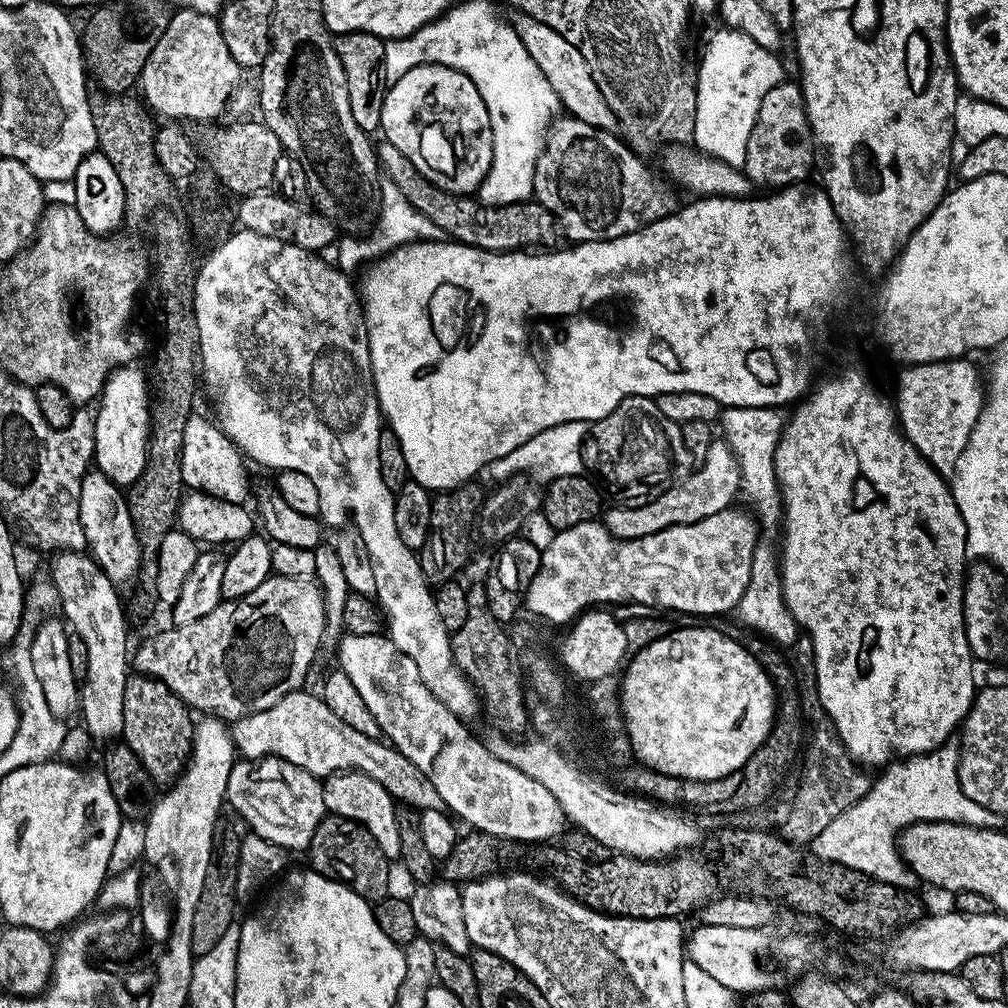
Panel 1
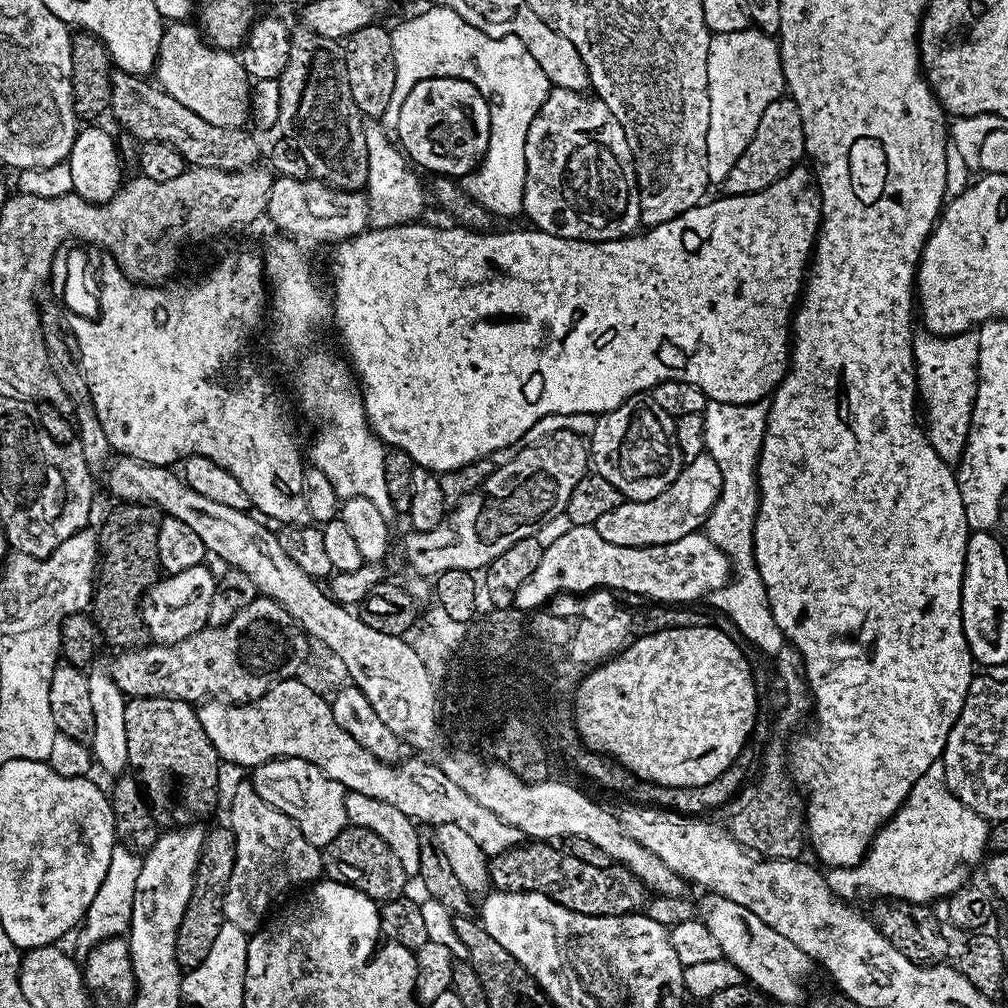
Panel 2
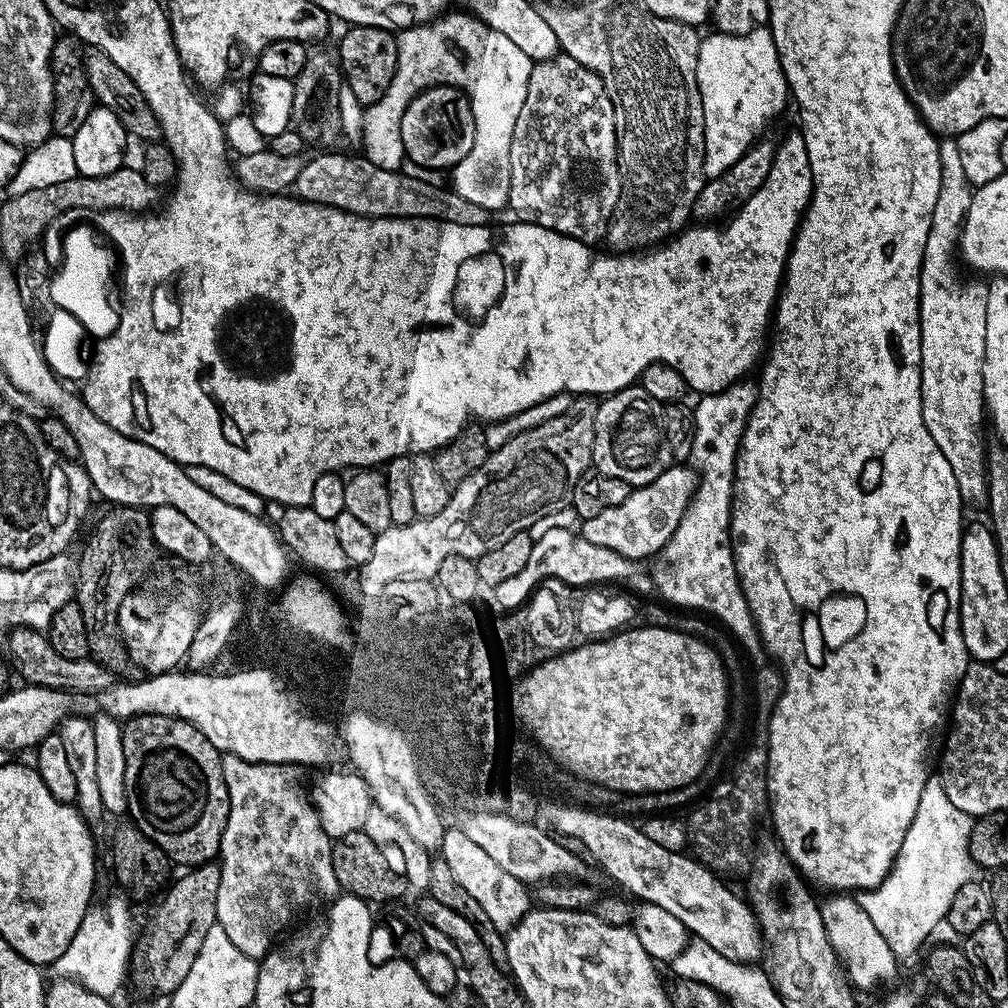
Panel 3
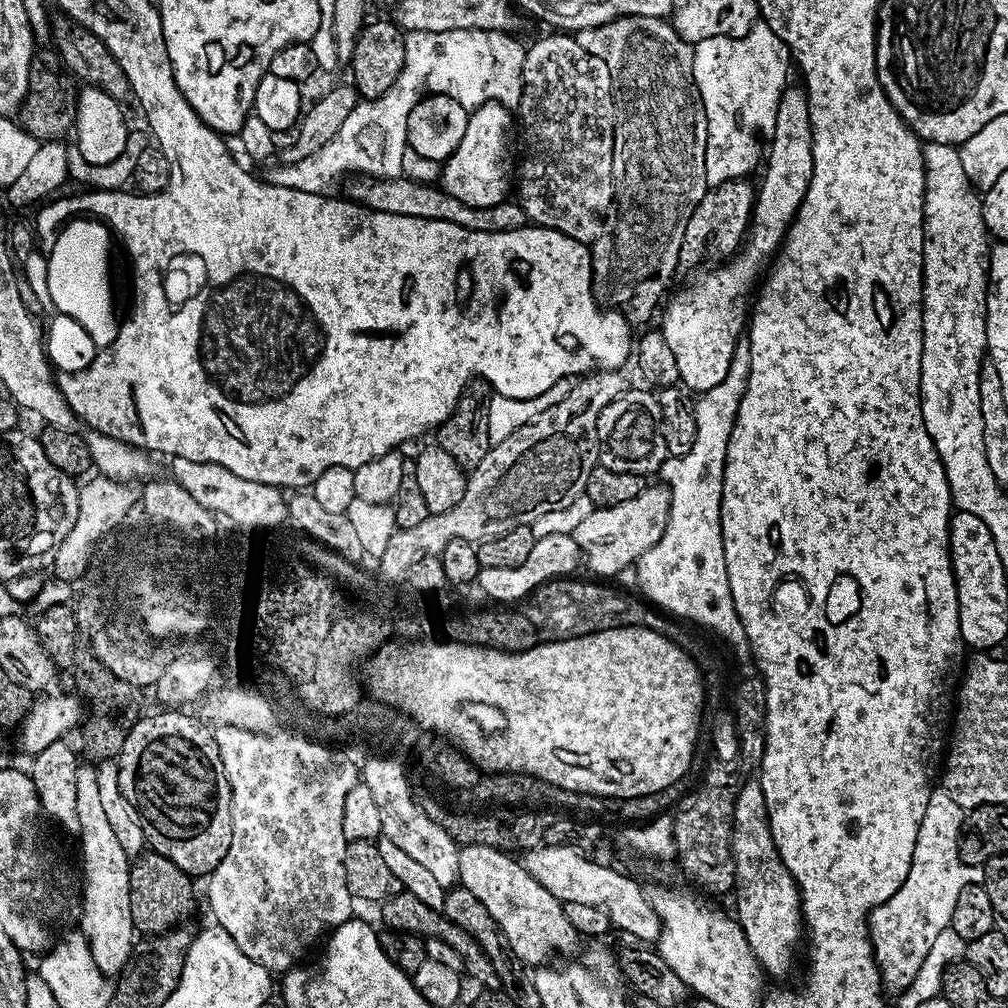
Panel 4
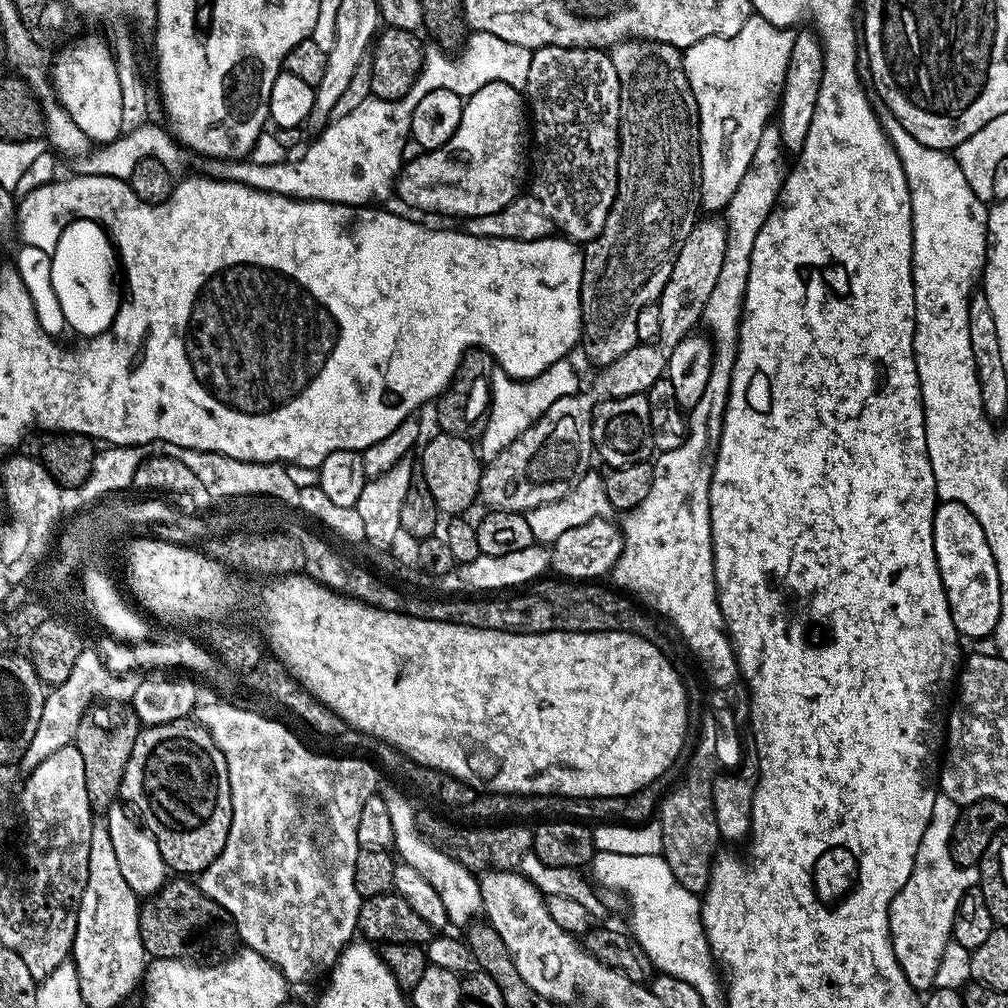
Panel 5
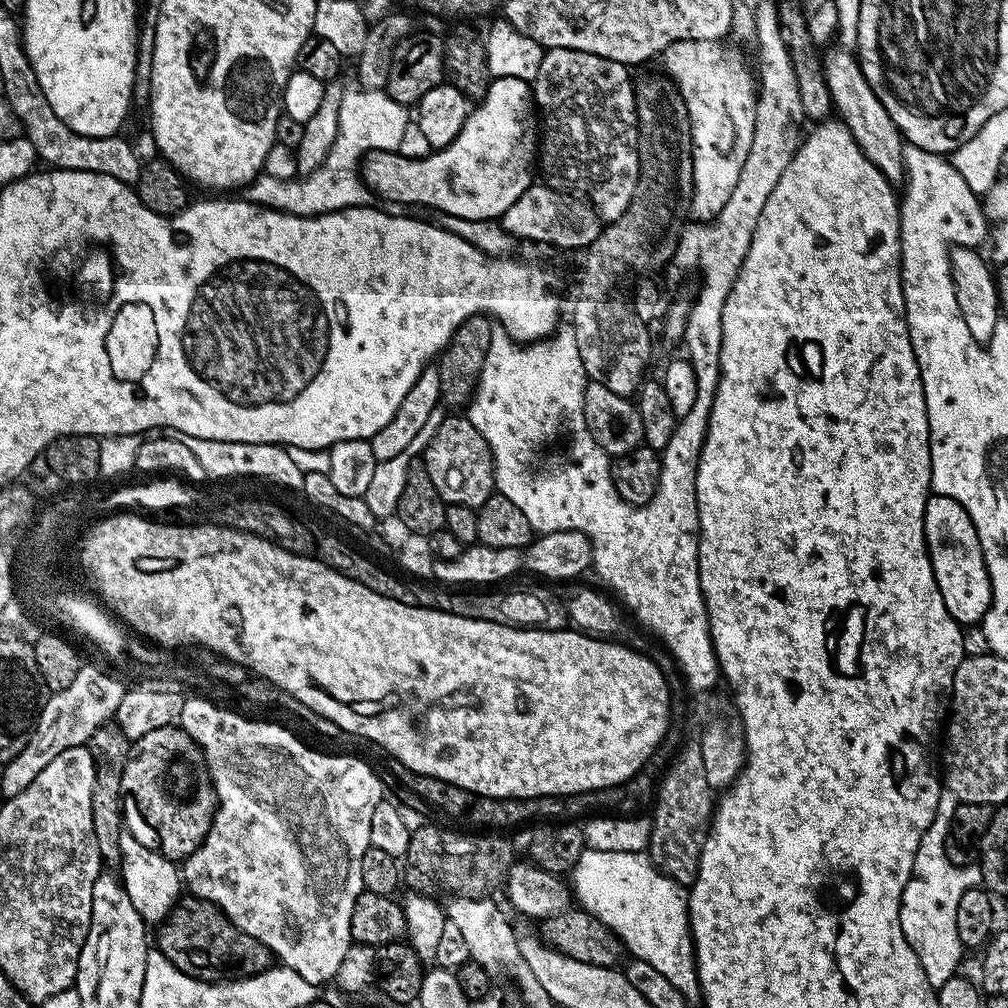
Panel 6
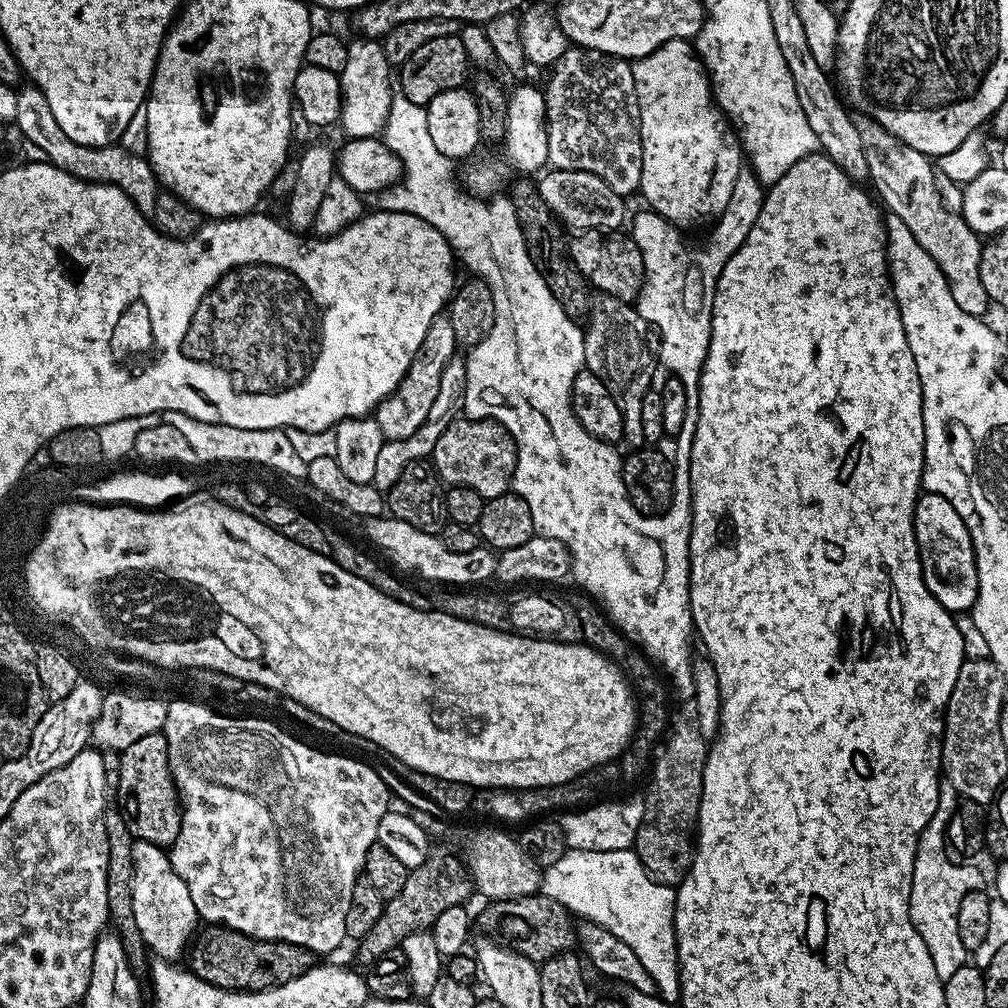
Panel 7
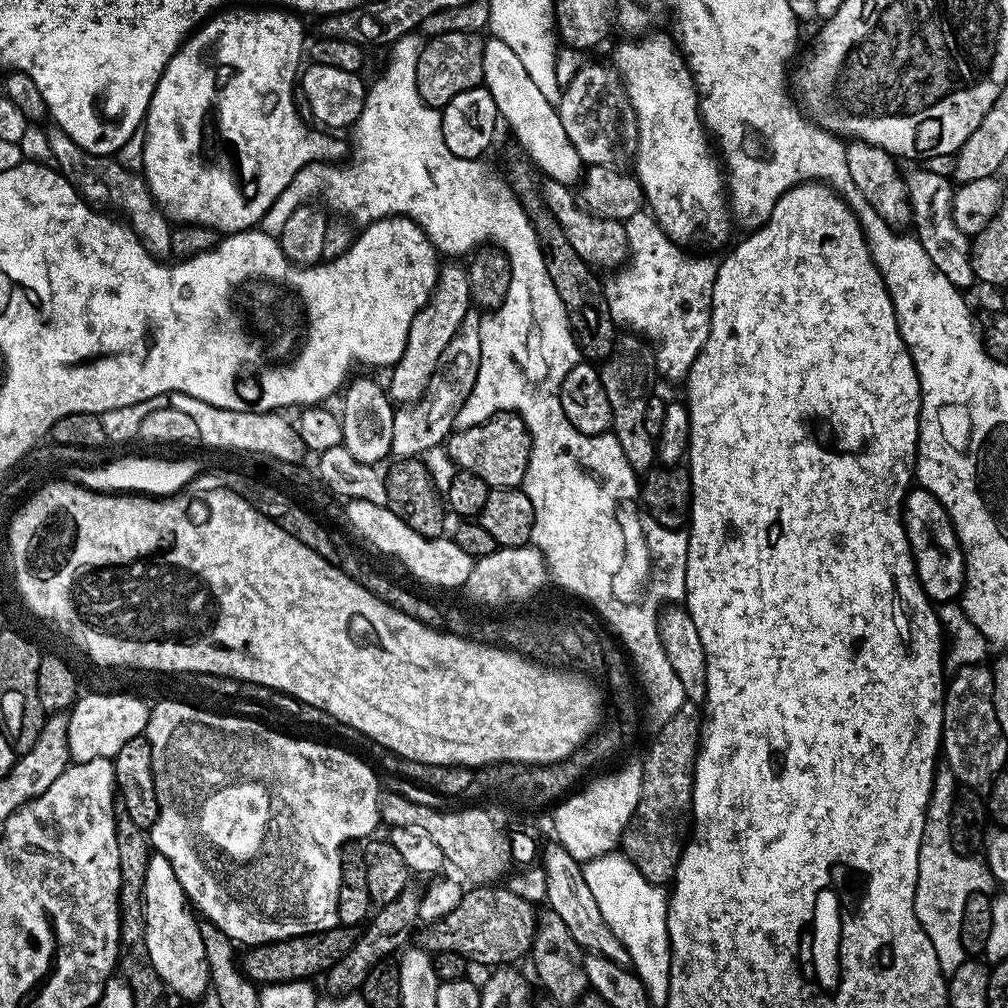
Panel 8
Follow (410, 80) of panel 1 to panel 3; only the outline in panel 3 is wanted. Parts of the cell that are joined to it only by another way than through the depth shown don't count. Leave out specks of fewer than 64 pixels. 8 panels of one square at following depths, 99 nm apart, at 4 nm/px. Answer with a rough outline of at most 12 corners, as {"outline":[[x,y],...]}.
{"outline":[[452,86],[405,103],[405,157],[456,167],[478,128]]}

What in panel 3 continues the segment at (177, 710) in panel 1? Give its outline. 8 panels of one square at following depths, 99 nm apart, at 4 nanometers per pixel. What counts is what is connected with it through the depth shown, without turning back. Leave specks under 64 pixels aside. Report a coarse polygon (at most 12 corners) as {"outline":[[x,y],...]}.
{"outline":[[190,722],[123,725],[127,815],[173,865],[215,861],[222,754]]}

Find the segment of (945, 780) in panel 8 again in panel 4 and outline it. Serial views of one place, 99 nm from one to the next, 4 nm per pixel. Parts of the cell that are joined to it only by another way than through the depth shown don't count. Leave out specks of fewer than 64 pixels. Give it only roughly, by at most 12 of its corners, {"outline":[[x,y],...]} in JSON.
{"outline":[[932,791],[906,882],[868,917],[880,982],[911,986],[950,927],[965,815]]}

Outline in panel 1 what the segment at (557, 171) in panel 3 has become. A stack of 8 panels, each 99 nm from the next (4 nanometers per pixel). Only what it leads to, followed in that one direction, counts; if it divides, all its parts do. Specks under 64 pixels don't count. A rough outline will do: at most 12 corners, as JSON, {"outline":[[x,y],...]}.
{"outline":[[553,123],[532,196],[569,241],[666,218],[676,196],[616,137]]}

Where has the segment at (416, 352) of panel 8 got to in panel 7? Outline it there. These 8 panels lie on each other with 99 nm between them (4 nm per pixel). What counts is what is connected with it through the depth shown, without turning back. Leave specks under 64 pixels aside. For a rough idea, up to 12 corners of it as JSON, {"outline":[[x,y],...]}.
{"outline":[[451,315],[430,322],[410,370],[376,407],[385,441],[426,422],[457,355]]}

